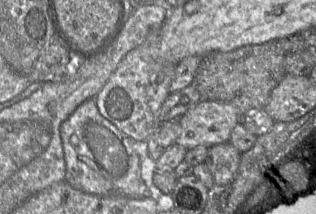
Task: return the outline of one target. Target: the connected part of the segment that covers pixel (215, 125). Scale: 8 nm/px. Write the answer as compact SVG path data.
M201 100L177 119L180 133L175 143L186 149L227 143L241 116L231 104Z

